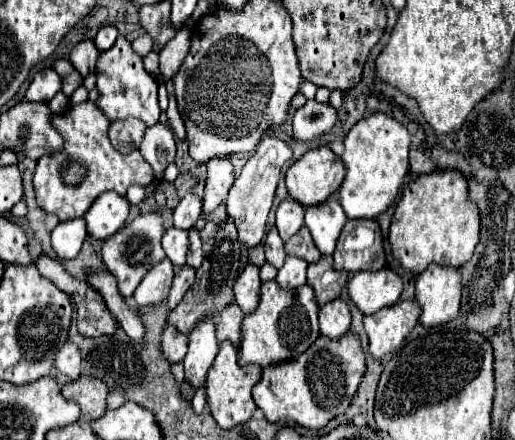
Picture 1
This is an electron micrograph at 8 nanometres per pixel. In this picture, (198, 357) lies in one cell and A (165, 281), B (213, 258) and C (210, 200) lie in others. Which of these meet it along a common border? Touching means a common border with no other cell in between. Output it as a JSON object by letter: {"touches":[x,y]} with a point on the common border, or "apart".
{"A":"apart","B":{"touches":[199,321]},"C":"apart"}

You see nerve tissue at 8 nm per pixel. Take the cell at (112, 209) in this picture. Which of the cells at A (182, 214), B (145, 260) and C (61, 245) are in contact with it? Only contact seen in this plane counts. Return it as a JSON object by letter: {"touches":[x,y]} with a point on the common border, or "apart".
{"A":"apart","B":{"touches":[114,232]},"C":{"touches":[85,227]}}

